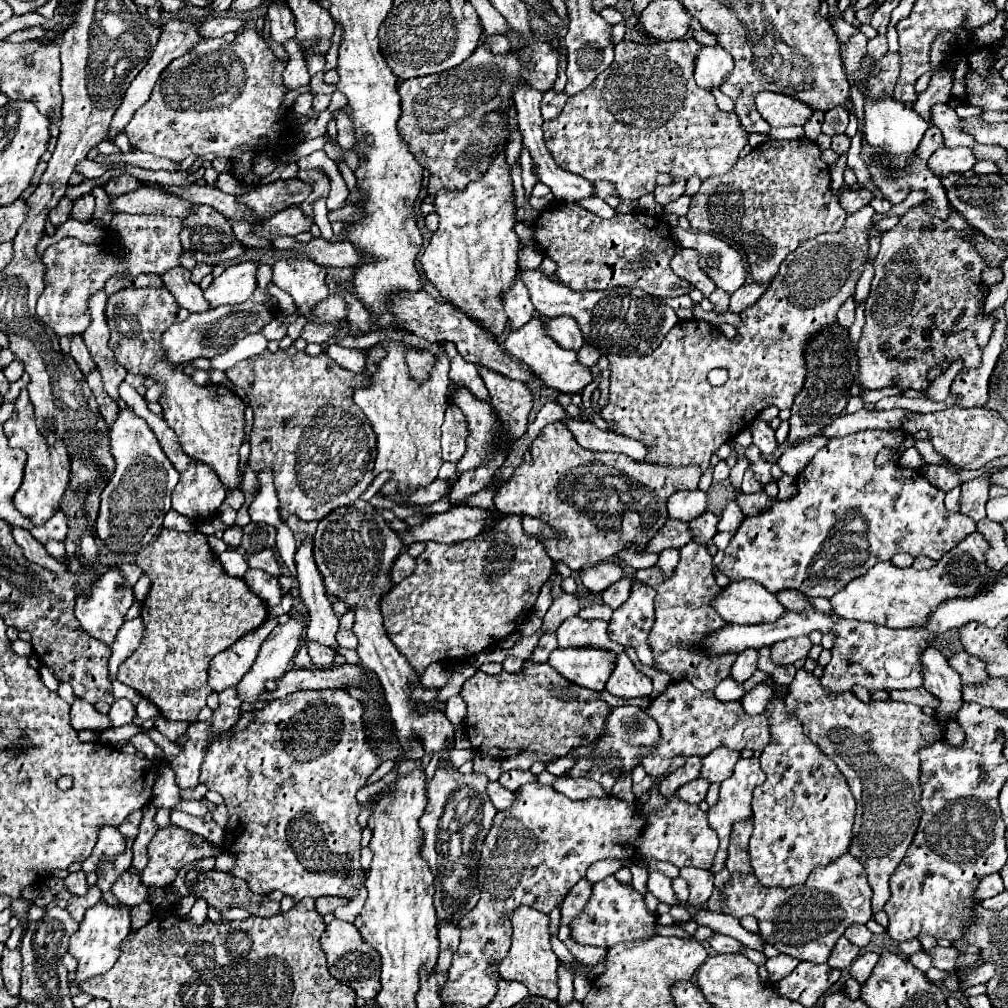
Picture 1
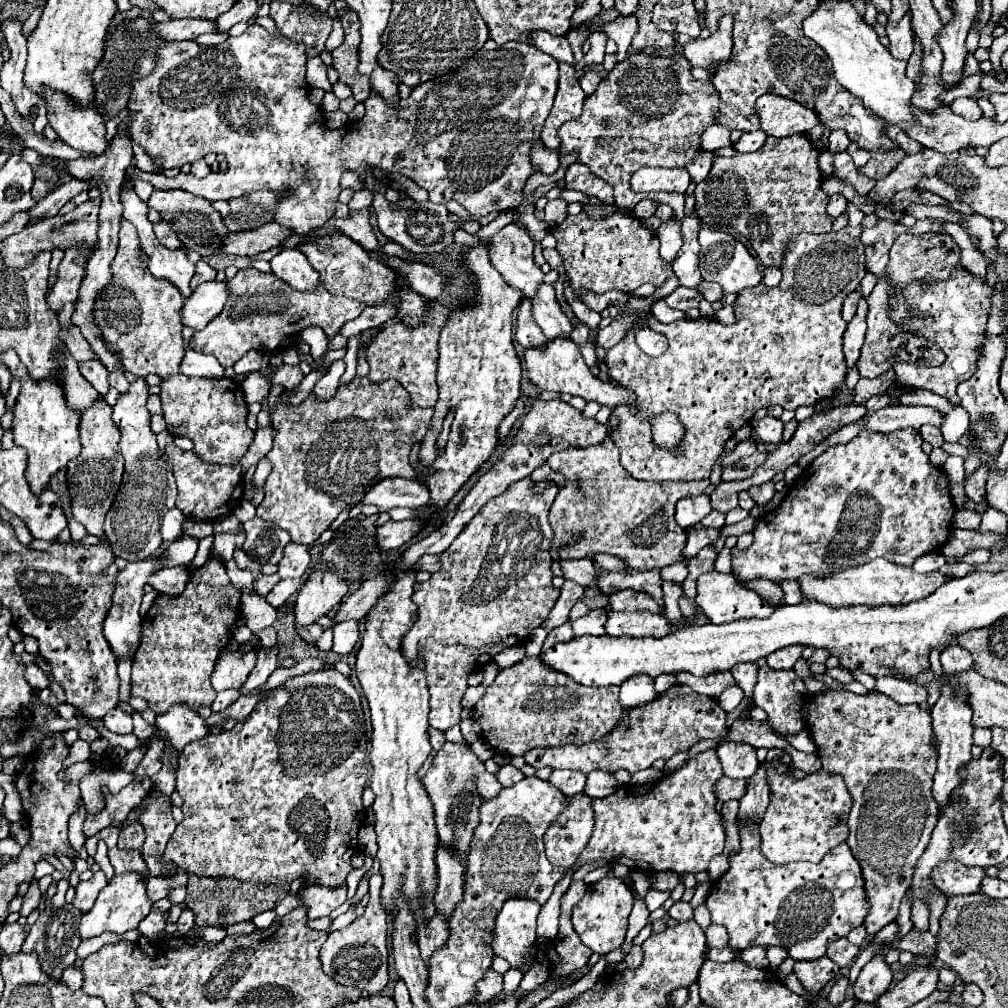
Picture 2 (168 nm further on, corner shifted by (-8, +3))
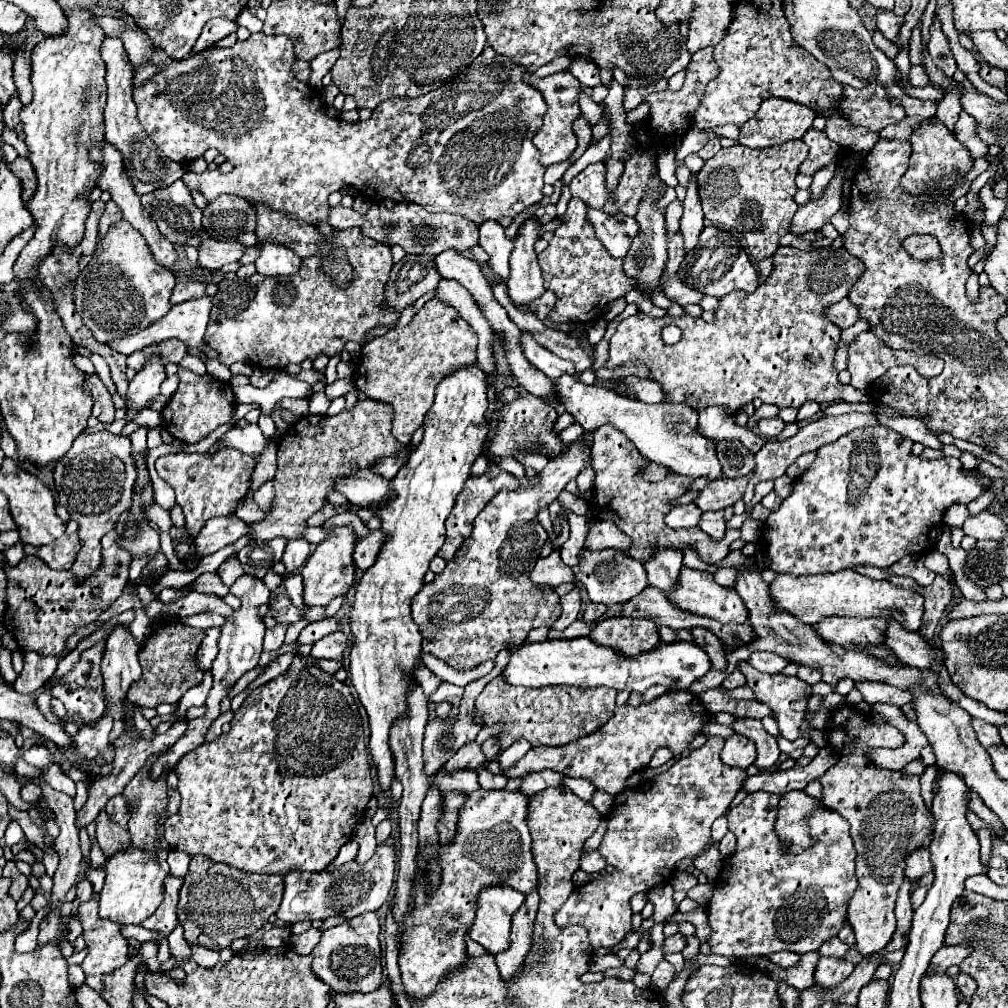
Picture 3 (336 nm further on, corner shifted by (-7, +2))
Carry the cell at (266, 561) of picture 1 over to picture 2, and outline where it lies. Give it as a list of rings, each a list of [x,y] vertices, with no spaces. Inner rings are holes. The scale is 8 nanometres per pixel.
[[[289,542],[285,546],[285,556],[279,562],[279,576],[281,578],[301,578],[309,566],[309,548],[305,544]]]

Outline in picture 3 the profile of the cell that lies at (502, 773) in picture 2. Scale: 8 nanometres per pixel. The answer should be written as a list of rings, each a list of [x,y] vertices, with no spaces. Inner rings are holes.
[[[480,769],[478,771],[478,779],[480,779],[480,785],[484,789],[504,789],[506,783],[508,783],[508,779],[502,773],[496,775],[496,773],[488,771],[488,769]]]

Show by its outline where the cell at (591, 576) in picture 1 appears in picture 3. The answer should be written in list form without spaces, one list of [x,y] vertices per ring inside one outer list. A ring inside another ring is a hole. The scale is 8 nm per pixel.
[[[560,551],[550,553],[546,559],[538,559],[530,573],[532,581],[538,585],[562,585],[562,583],[574,583],[574,571],[562,561]]]

